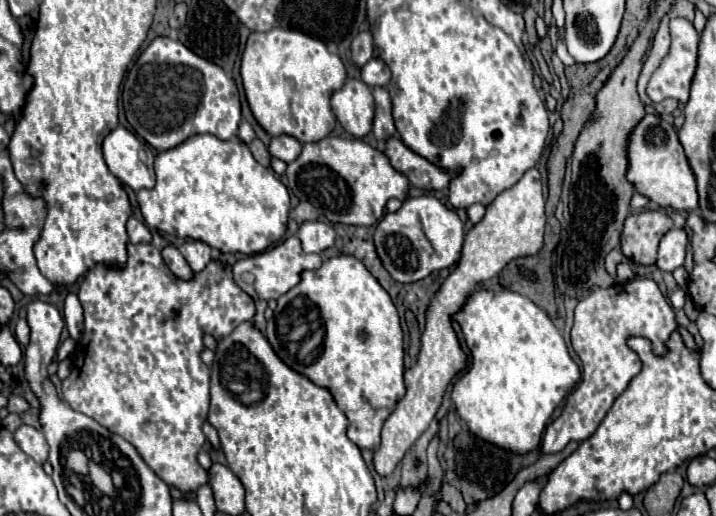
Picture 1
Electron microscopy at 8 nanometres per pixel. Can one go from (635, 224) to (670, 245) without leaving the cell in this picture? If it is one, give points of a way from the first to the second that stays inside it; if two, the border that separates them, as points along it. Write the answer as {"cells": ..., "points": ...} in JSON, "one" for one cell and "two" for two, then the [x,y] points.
{"cells":"two","points":[[656,264],[660,241],[668,234],[668,231],[671,231],[675,226]]}

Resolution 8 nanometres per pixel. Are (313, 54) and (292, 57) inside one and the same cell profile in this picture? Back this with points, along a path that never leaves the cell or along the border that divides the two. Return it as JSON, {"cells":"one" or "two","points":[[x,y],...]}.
{"cells":"one","points":[[310,48]]}

